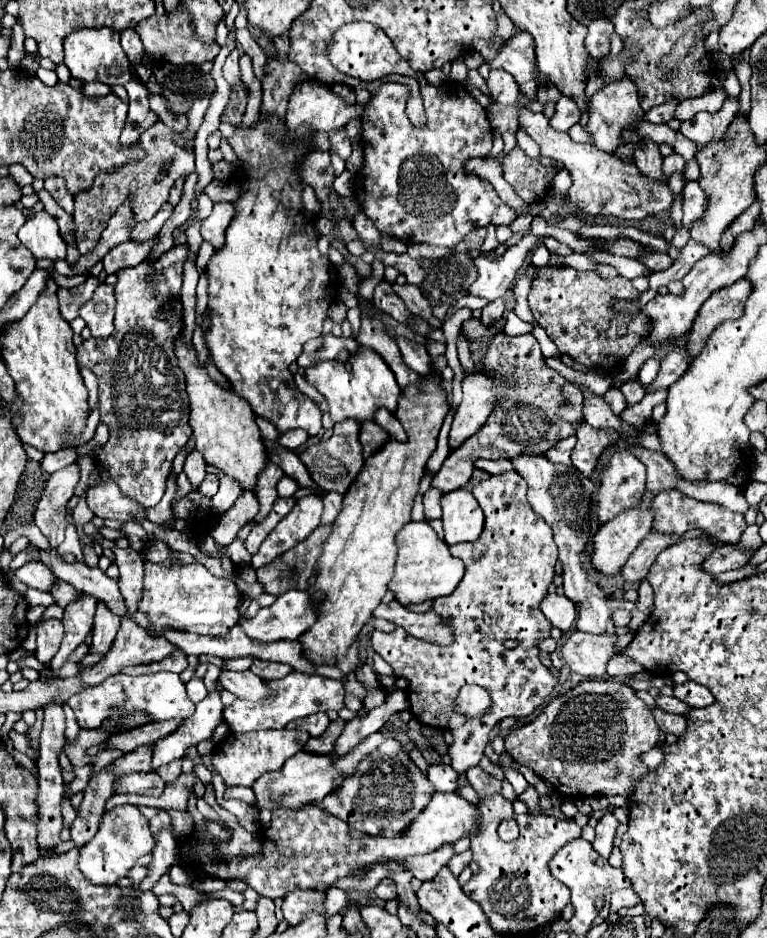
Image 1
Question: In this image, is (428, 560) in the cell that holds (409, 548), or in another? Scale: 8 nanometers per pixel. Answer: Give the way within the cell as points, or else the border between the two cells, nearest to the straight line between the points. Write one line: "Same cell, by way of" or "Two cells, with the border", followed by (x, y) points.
Same cell, by way of (419, 556)

